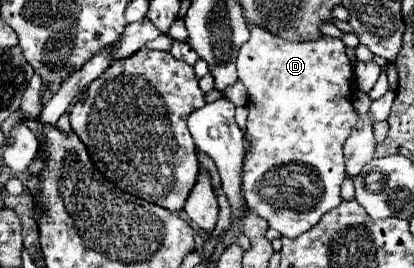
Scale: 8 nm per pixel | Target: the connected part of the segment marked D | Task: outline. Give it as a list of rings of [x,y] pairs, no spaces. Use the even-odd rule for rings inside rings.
[[[251,26],[251,38],[245,46],[241,46],[239,56],[237,56],[237,72],[239,72],[239,80],[245,84],[247,92],[249,92],[249,102],[247,102],[247,110],[249,110],[249,120],[247,120],[247,128],[245,132],[251,138],[251,152],[245,158],[243,164],[243,196],[247,202],[247,208],[257,212],[259,216],[263,216],[271,228],[279,230],[285,238],[297,238],[299,234],[311,230],[321,218],[323,214],[327,214],[329,210],[337,208],[341,204],[341,196],[339,196],[339,188],[345,180],[345,158],[343,158],[343,144],[353,128],[353,124],[357,122],[355,110],[353,110],[353,70],[351,70],[351,60],[345,54],[345,44],[337,38],[329,38],[329,36],[321,36],[315,42],[289,42],[283,40],[279,36],[273,36],[271,32],[259,28],[259,26]]]

